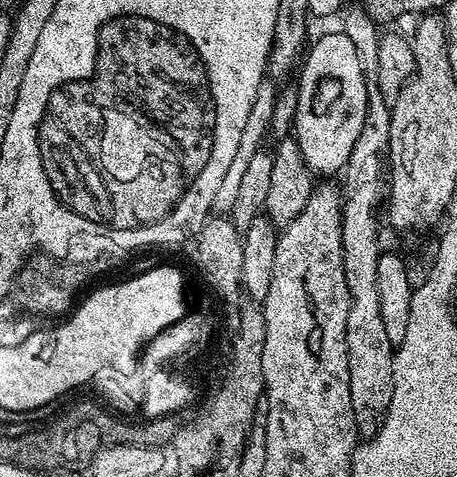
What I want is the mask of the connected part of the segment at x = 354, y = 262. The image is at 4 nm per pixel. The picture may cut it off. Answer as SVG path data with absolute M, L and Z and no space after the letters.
M373 67L373 75L363 71L367 85L367 116L359 129L359 138L349 158L348 174L353 176L343 188L341 204L341 248L343 249L343 273L347 277L347 289L351 297L351 313L347 313L347 353L351 373L351 405L357 415L362 436L372 437L377 431L378 420L391 405L393 392L393 352L395 344L387 337L387 325L383 321L383 309L379 305L379 281L377 273L381 259L381 247L377 244L377 206L382 206L387 191L387 179L383 172L387 163L383 156L389 149L390 113L389 101L382 97L378 87L379 67Z

